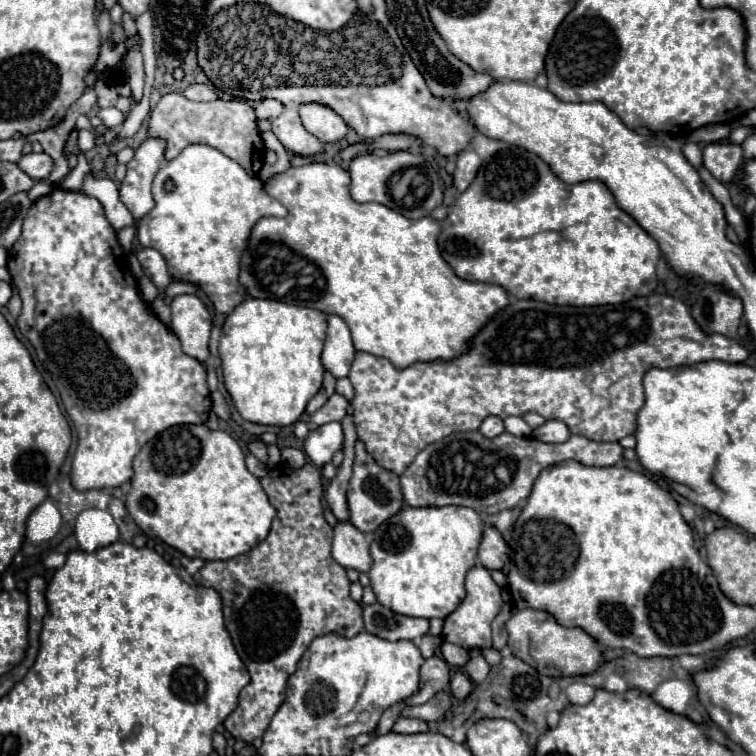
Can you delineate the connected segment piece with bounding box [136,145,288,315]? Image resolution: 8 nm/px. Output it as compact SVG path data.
M190 145L176 159L162 165L154 177L152 195L156 207L136 223L138 241L142 247L152 247L162 253L172 279L198 285L210 297L214 309L228 315L246 295L246 289L238 283L238 263L254 223L262 217L286 217L286 207L264 191L264 183L258 177L248 175L244 167L208 145Z

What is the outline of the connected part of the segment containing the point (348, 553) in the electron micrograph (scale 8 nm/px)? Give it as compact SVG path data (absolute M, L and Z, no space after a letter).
M338 521L334 527L334 543L332 543L332 557L344 569L368 571L372 565L368 553L366 535L360 533L352 523Z

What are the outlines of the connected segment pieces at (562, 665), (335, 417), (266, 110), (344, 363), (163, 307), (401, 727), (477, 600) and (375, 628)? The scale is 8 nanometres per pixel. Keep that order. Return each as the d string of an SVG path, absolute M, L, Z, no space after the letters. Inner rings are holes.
M520 609L506 621L508 647L524 663L536 667L544 675L586 675L596 671L602 661L598 643L580 627L562 627L550 613L536 609Z
M334 393L334 395L328 399L328 403L326 403L324 407L320 407L310 419L312 419L312 423L316 423L316 425L324 425L324 423L330 423L330 421L342 421L344 415L348 413L348 405L350 405L350 403L348 403L342 395Z
M264 99L256 105L256 117L258 119L276 119L280 113L282 113L282 103L276 101L276 99Z
M330 315L322 351L322 363L326 371L330 371L334 377L346 377L354 361L354 353L356 351L346 321L340 315Z
M158 297L158 299L152 303L152 307L154 307L158 319L160 319L166 327L170 327L170 307L162 301L162 297Z
M398 717L394 727L394 733L422 733L428 731L428 723L420 721L420 719L410 719L410 717Z
M476 565L468 571L466 575L466 599L456 607L454 613L450 613L444 619L444 629L442 629L442 639L456 643L464 649L486 649L492 645L492 633L490 633L490 623L502 609L502 589L494 583L490 577L490 571L486 567Z
M372 603L364 605L364 629L388 641L400 641L400 639L412 641L416 637L426 635L428 621L418 617L398 615L388 607L382 607L380 603Z

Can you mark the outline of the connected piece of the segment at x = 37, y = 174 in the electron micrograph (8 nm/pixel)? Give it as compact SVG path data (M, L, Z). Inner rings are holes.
M28 153L28 155L24 155L18 161L18 165L34 181L46 181L48 175L50 175L50 171L52 171L52 167L54 167L54 161L46 153Z

